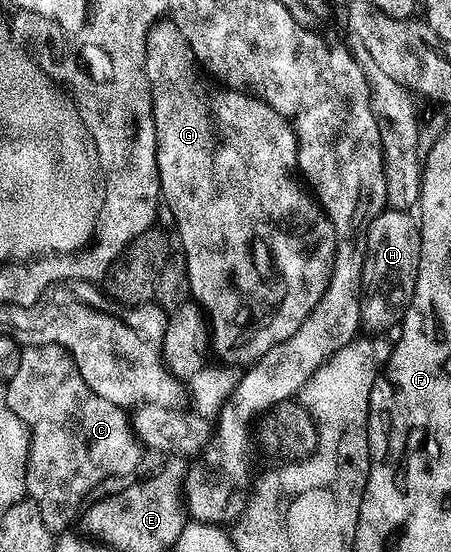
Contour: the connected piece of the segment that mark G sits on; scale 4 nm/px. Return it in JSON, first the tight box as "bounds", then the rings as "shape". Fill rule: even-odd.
{"bounds":[145,20,335,367],"shape":[[[160,20],[148,32],[145,72],[149,80],[151,103],[153,104],[159,193],[165,203],[165,210],[171,213],[171,218],[175,221],[175,230],[179,233],[180,244],[183,245],[181,258],[187,263],[187,279],[191,289],[191,298],[198,303],[202,313],[208,319],[211,317],[211,342],[215,345],[216,356],[223,362],[232,362],[235,366],[240,365],[239,367],[244,364],[254,364],[258,358],[265,356],[265,352],[269,352],[277,344],[281,344],[281,340],[289,340],[289,336],[293,336],[293,332],[297,332],[297,328],[301,328],[301,320],[305,320],[305,316],[309,316],[309,312],[313,312],[317,300],[321,300],[321,296],[329,284],[329,276],[335,259],[335,233],[331,227],[331,221],[324,214],[322,206],[311,202],[310,193],[304,189],[297,177],[299,145],[294,139],[294,132],[290,124],[281,120],[275,110],[268,108],[266,102],[260,102],[250,96],[246,102],[235,102],[235,98],[231,98],[234,90],[230,94],[215,94],[215,90],[207,90],[207,86],[203,86],[203,82],[199,82],[199,74],[195,74],[195,66],[191,66],[189,40],[185,40],[185,36],[181,36],[175,22]]]}

